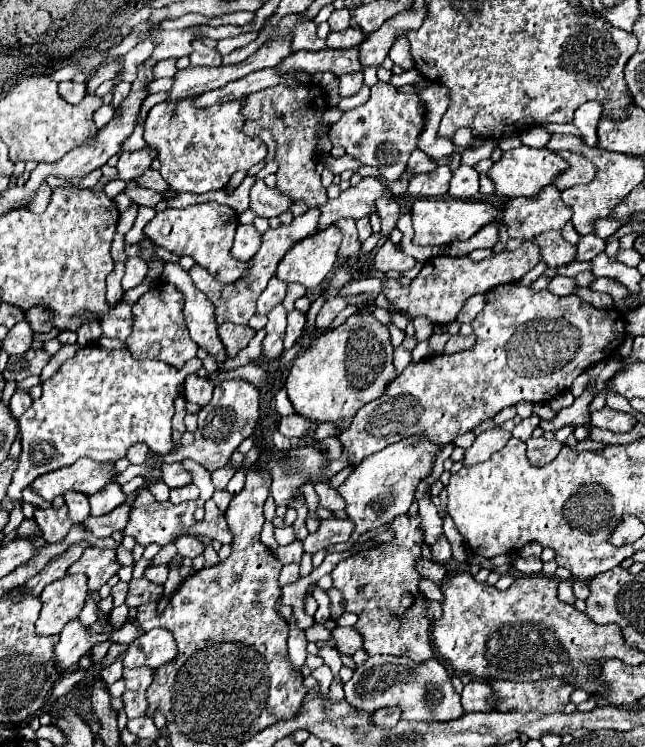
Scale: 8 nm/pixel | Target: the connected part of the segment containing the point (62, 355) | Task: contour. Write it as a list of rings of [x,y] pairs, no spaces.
[[[78,344],[63,345],[61,349],[50,359],[47,365],[43,368],[40,375],[41,382],[51,378],[57,371],[58,368],[68,359],[72,358],[78,351],[80,346]]]

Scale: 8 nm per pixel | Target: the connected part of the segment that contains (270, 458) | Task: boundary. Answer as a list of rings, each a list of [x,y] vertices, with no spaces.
[[[299,446],[287,452],[269,450],[265,456],[259,458],[255,466],[271,472],[273,476],[271,496],[275,498],[275,504],[287,506],[285,524],[293,526],[295,510],[289,508],[289,500],[299,494],[299,488],[307,480],[319,480],[325,466],[323,452],[313,446],[305,446],[305,448]]]

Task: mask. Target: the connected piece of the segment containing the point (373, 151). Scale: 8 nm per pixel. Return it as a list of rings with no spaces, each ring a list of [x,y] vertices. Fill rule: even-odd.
[[[377,82],[371,88],[371,98],[341,116],[337,124],[331,126],[329,138],[333,146],[343,146],[345,152],[357,158],[361,164],[375,166],[385,180],[399,180],[407,168],[411,152],[417,148],[417,138],[423,130],[425,108],[415,94],[401,94],[393,84]]]

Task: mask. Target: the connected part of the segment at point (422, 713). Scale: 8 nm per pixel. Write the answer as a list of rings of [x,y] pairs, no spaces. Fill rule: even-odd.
[[[369,656],[365,664],[355,668],[353,678],[345,684],[345,700],[365,712],[375,712],[387,706],[399,706],[403,710],[403,720],[437,720],[449,722],[465,714],[459,694],[453,690],[447,670],[435,660],[425,664],[415,664],[413,660],[401,656]]]

